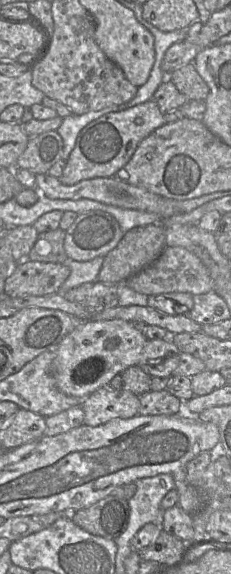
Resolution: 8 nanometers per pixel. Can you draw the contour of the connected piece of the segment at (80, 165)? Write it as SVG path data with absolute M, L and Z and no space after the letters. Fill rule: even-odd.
M154 99L123 111L109 112L91 121L80 131L60 181L70 186L85 179L117 175L130 160L139 143L164 124L164 114Z

